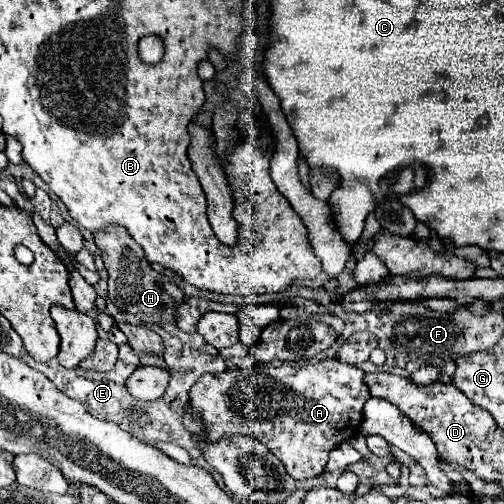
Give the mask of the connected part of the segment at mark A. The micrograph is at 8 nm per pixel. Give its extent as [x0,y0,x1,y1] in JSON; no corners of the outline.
[189,359,371,479]

